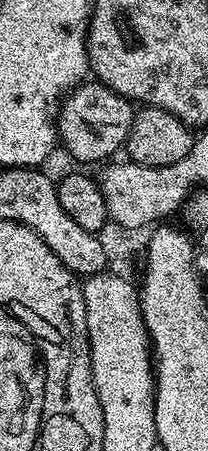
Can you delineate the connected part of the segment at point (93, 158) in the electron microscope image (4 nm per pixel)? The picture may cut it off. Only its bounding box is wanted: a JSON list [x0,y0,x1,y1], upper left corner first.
[55,80,134,162]

